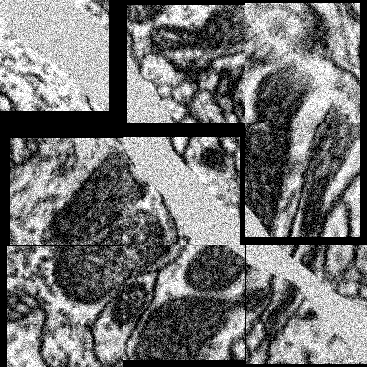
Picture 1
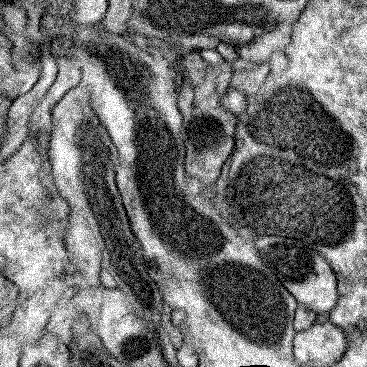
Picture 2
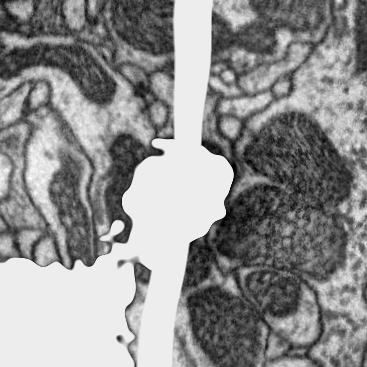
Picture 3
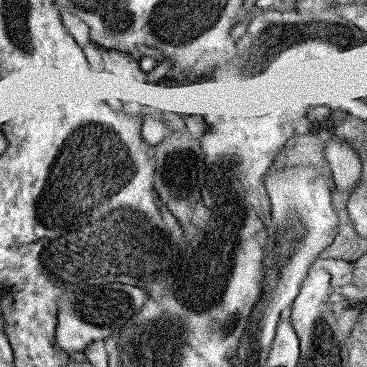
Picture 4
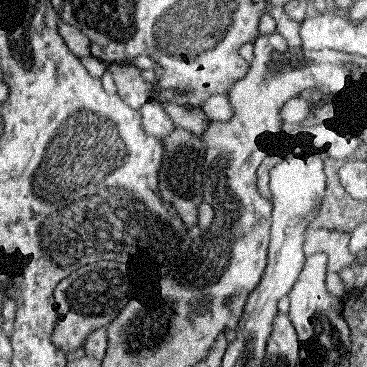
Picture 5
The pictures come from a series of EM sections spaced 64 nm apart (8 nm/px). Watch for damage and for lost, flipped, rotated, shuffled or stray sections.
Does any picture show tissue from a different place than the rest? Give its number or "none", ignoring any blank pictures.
none

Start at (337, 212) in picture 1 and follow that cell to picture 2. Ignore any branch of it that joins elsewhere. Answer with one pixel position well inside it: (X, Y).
(83, 249)

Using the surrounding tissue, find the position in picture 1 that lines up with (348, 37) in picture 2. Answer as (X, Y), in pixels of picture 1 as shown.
(32, 81)

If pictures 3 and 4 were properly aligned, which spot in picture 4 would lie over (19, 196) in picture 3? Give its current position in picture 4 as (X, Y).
(346, 236)

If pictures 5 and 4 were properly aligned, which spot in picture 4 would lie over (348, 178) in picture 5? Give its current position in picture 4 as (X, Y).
(355, 218)

